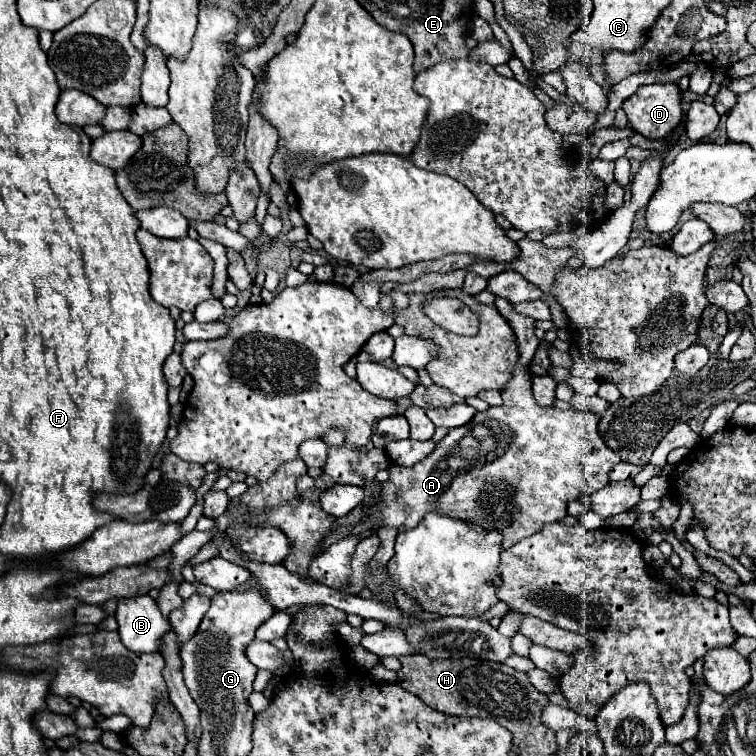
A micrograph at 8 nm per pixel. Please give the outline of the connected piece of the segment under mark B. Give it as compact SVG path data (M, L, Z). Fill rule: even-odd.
M150 596L118 600L114 616L118 620L122 644L132 652L160 652L164 636L172 632L170 622L162 616L156 600L152 600Z

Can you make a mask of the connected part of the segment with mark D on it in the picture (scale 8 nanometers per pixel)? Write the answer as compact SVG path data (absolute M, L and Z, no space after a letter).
M646 84L646 86L640 86L630 98L624 100L622 108L628 116L630 128L648 140L664 140L684 122L684 108L682 108L678 84Z

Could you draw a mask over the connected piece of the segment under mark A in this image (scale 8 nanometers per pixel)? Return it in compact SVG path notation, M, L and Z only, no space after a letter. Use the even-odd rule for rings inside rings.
M496 298L494 306L510 326L518 338L520 362L516 364L514 376L508 382L508 388L502 392L504 404L498 408L488 408L486 412L478 412L468 424L450 430L442 442L434 448L430 456L420 460L418 464L406 468L392 464L388 468L390 480L382 484L380 504L370 508L368 518L380 518L380 526L392 526L400 532L412 530L422 522L428 512L440 512L452 516L456 520L464 520L470 524L480 524L486 530L498 530L504 536L502 548L510 548L522 538L538 532L544 524L558 522L566 518L566 506L570 500L582 494L594 494L602 490L610 482L610 468L620 462L620 456L612 452L598 434L600 416L594 412L582 412L576 408L558 410L558 408L540 408L532 396L532 386L528 382L528 364L540 344L534 330L534 320L514 312L514 306L508 300Z

